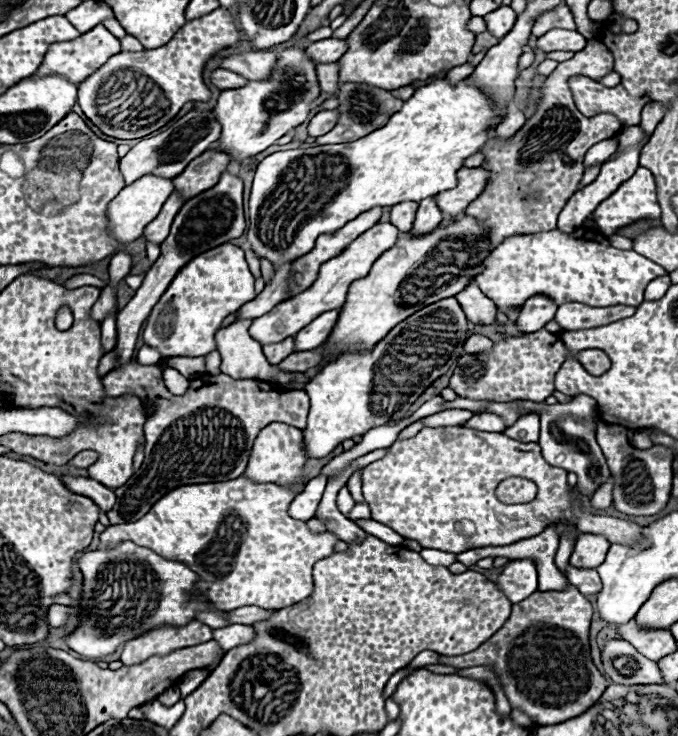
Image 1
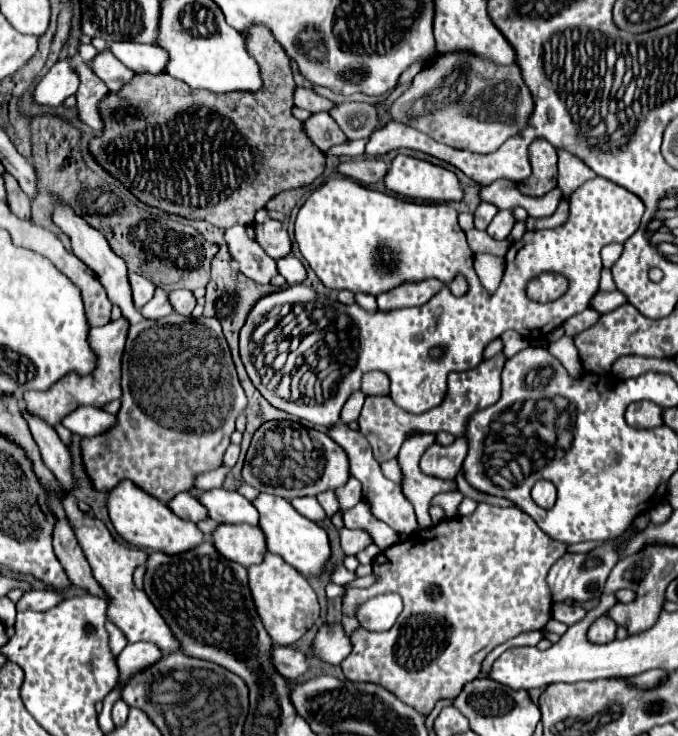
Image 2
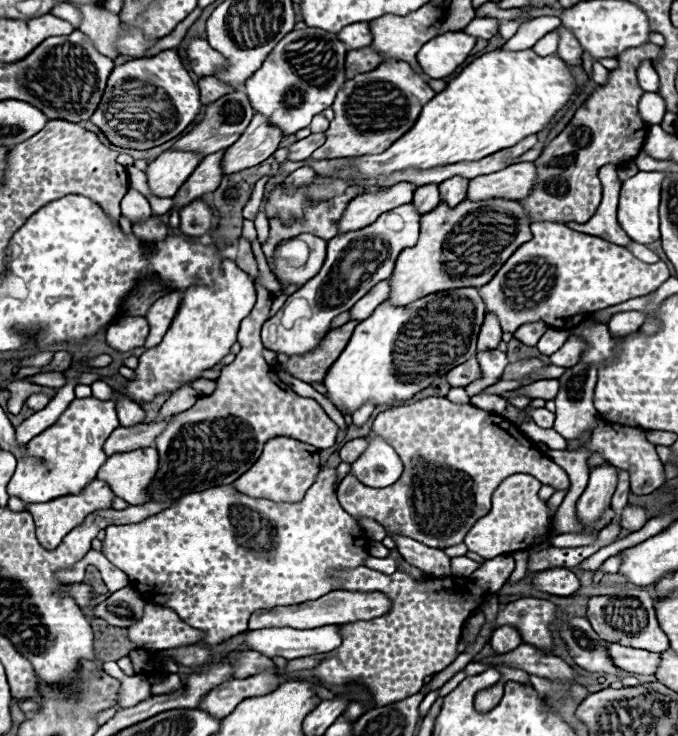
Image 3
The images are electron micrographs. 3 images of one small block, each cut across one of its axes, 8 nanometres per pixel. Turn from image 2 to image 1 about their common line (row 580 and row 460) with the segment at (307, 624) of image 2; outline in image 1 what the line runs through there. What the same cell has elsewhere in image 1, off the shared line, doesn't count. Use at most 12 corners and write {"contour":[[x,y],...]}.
{"contour":[[268,424],[246,478],[302,492],[302,430]]}

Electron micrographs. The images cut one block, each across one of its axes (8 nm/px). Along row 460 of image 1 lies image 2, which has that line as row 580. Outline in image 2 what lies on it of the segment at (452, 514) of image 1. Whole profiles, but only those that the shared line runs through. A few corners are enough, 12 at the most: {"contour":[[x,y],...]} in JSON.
{"contour":[[480,502],[380,552],[342,672],[430,714],[552,620],[566,544]]}

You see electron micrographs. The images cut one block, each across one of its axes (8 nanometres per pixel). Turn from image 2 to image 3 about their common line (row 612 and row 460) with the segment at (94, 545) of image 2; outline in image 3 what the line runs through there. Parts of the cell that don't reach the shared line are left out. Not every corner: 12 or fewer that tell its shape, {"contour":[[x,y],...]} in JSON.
{"contour":[[156,448],[110,456],[98,480],[146,504],[158,472]]}

